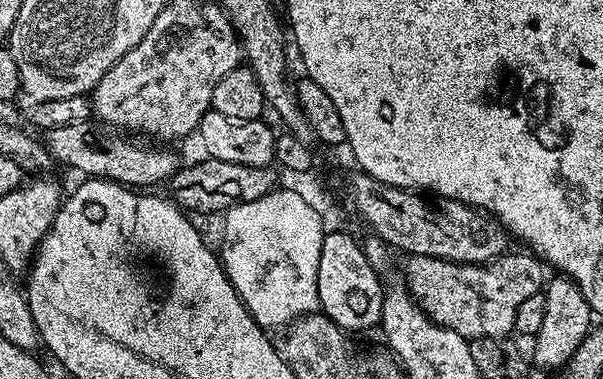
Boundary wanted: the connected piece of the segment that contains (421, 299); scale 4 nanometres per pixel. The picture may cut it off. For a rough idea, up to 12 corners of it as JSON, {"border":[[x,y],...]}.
{"border":[[542,259],[405,262],[409,295],[436,326],[504,339],[547,281]]}

